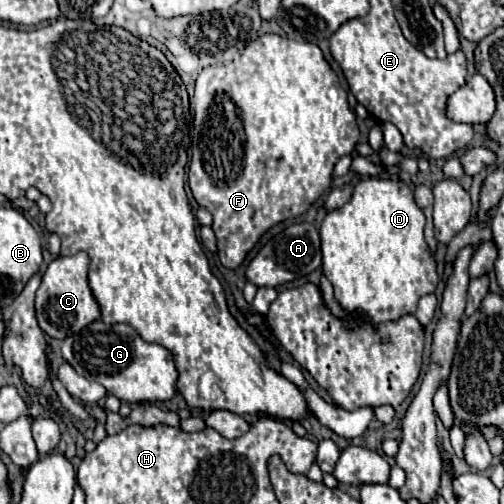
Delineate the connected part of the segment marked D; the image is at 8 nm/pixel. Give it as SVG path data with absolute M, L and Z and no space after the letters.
M367 178L359 180L353 188L351 200L337 210L327 212L319 234L323 254L323 274L335 288L335 298L345 312L359 312L373 324L397 320L403 314L413 314L421 296L435 292L439 276L433 254L423 238L425 216L413 200L411 188L397 180Z

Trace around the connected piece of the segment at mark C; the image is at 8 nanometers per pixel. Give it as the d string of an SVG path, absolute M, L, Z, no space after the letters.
M77 252L73 256L59 256L47 266L35 296L35 312L41 330L49 338L63 340L99 318L99 304L95 302L91 288L87 284L87 270L89 256L85 252Z

